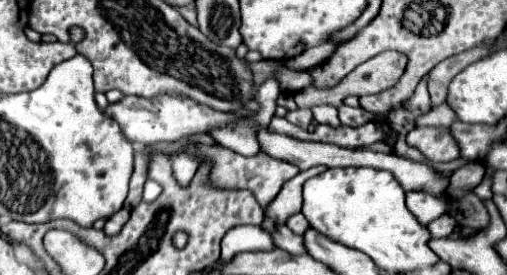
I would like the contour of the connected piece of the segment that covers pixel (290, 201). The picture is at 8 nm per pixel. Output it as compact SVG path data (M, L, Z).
M318 165L318 167L312 167L308 171L300 171L296 177L292 177L290 181L284 183L282 191L278 193L278 197L272 201L272 205L264 211L268 217L276 219L278 223L286 223L286 219L294 213L300 213L302 209L302 183L314 175L320 175L324 173L328 167L324 165Z

